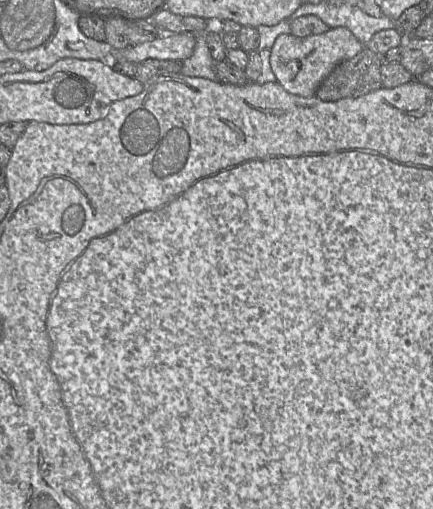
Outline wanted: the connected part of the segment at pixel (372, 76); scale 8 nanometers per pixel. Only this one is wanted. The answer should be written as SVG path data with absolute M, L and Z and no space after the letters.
M364 46L356 56L334 67L315 96L323 101L338 101L379 90L382 88L381 66L381 55Z

